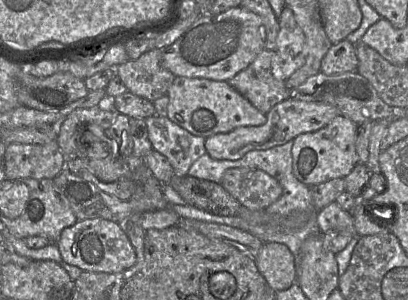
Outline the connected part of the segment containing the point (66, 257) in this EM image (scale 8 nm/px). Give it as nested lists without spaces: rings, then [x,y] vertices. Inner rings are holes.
[[[102,218],[77,220],[74,225],[62,230],[56,245],[62,262],[83,271],[118,273],[136,263],[135,249],[119,223]]]

